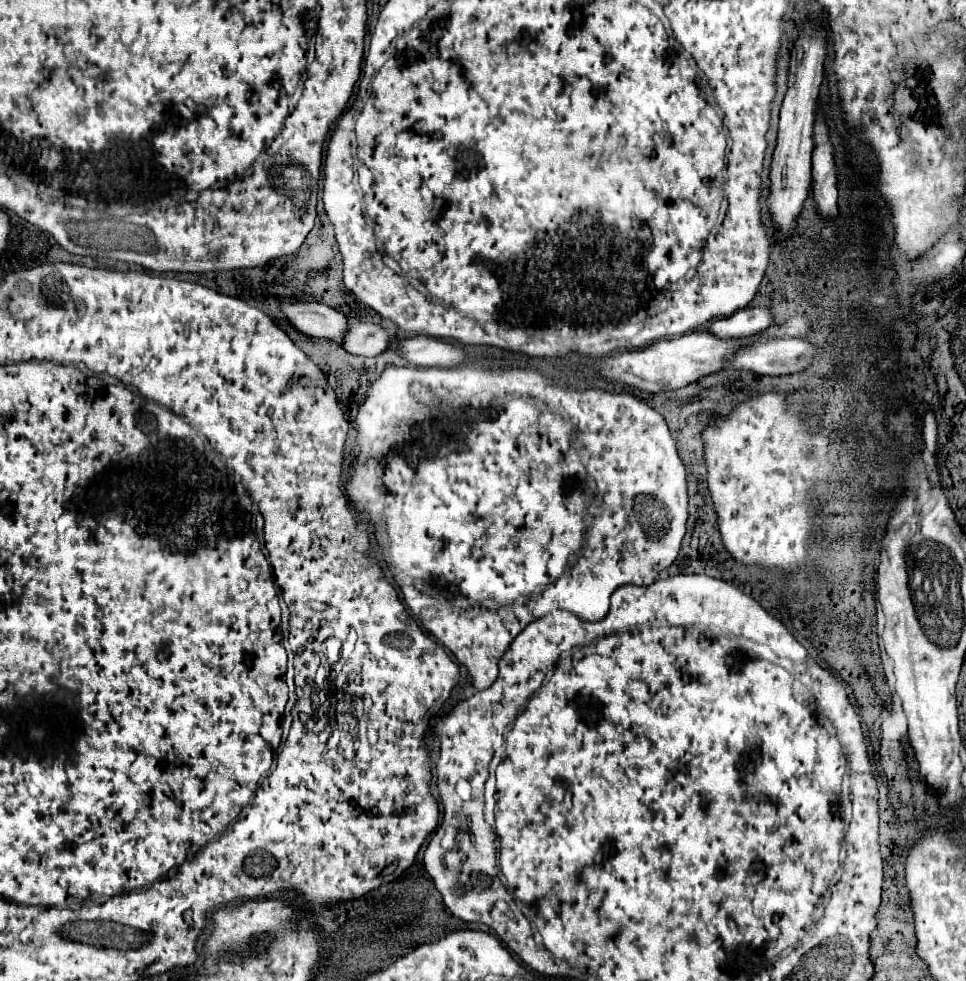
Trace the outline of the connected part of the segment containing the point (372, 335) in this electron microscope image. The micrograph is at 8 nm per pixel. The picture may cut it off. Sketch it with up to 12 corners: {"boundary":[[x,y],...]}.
{"boundary":[[350,320],[344,350],[380,356],[390,336],[378,324]]}

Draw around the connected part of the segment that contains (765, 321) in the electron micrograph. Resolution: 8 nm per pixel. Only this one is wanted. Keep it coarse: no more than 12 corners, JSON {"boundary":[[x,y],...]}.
{"boundary":[[744,308],[710,324],[722,340],[748,340],[766,330],[766,308]]}

